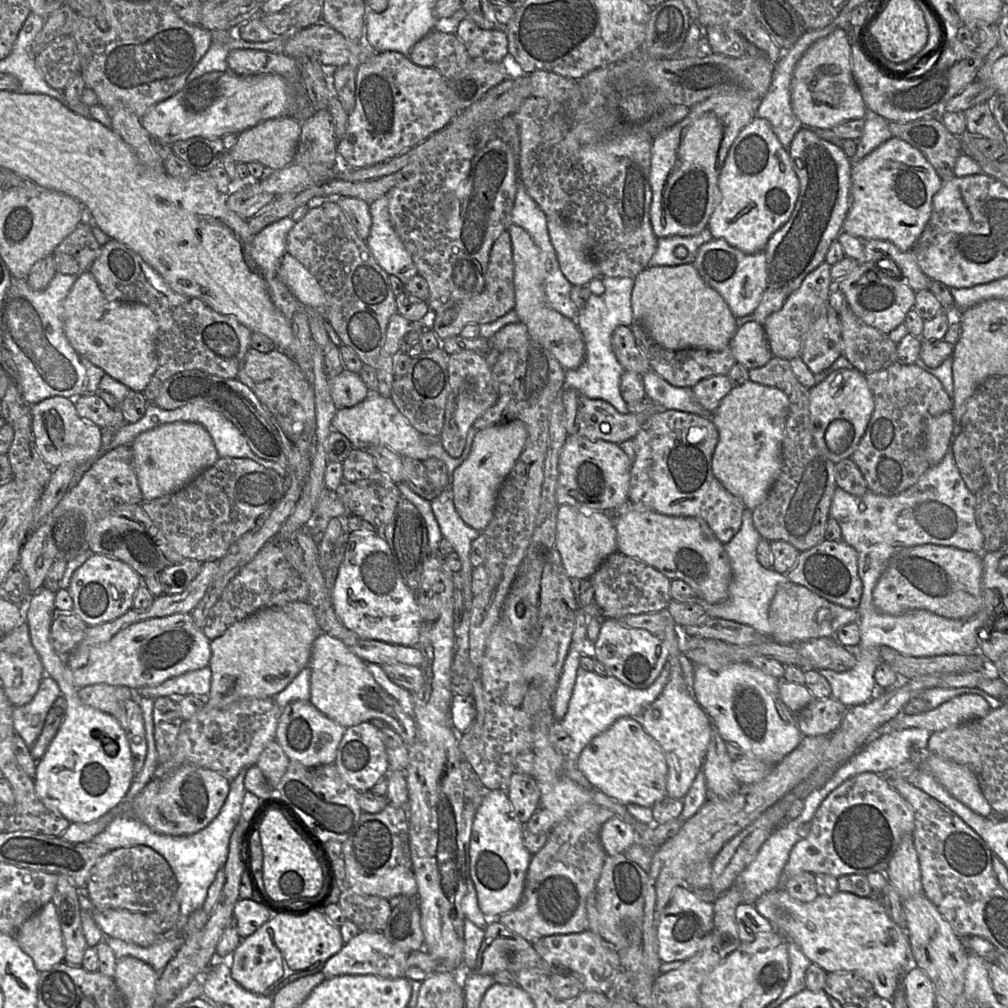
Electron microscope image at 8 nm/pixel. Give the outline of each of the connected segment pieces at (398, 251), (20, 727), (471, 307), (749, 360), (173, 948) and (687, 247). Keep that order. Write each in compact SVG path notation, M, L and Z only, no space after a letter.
M387 196L378 198L369 204L369 208L372 223L367 245L385 272L398 277L405 285L418 271L392 226Z
M46 674L32 700L13 708L15 732L21 736L27 747L31 748L35 743L46 721L46 715L59 696L61 690L58 683Z
M504 231L491 248L485 274L485 286L482 292L442 312L431 314L430 328L442 341L446 338L460 335L462 329L468 324L481 325L493 322L513 310L514 306L515 288L512 242L508 231Z
M756 321L739 326L730 347L737 363L749 370L765 366L774 357L764 328Z
M171 929L164 932L164 934L149 947L141 947L111 937L103 936L103 940L113 950L116 960L125 956L132 956L147 963L159 974L176 955L182 945L183 936L184 934L181 934L179 931Z
M708 226L693 236L674 235L658 238L657 249L651 257L648 267L692 264L699 247L712 239Z

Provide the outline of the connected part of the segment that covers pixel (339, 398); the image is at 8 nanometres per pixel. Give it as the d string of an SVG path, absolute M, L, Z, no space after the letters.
M344 369L335 377L329 378L330 393L338 409L353 407L369 395L369 389L359 373Z

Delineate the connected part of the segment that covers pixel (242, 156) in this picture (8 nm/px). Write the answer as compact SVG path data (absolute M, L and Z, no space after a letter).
M290 116L272 118L260 122L237 135L237 142L229 151L234 161L240 163L260 162L265 168L282 169L294 162L301 134L301 123Z

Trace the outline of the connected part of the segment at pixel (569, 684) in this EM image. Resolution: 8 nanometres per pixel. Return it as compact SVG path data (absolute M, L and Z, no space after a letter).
M575 648L569 649L553 696L552 709L556 721L563 719L567 713L581 656L582 653L579 650Z

